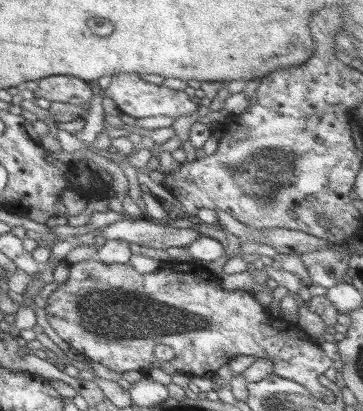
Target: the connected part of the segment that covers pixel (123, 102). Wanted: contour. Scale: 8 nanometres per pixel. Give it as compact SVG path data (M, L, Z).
M136 73L118 74L110 85L102 91L104 96L112 98L123 114L134 118L148 118L148 116L170 116L176 120L180 116L190 116L196 112L198 105L185 92L170 89L164 85L156 85L140 79Z

